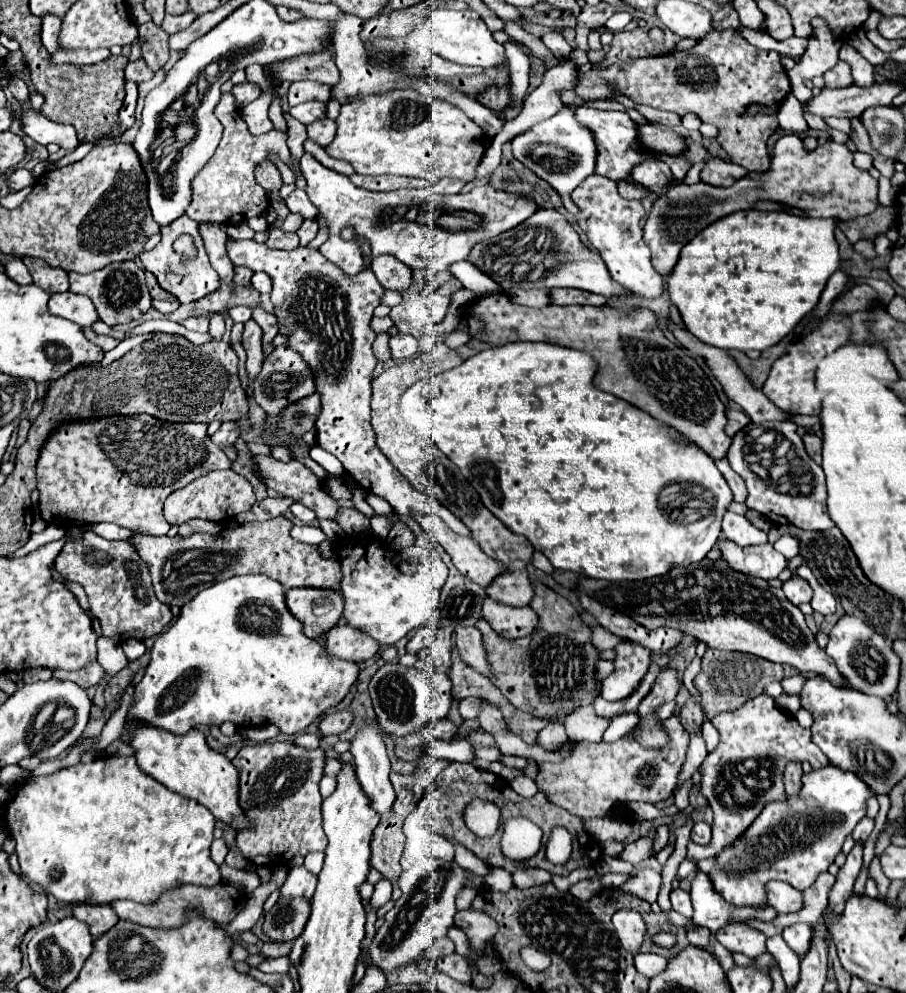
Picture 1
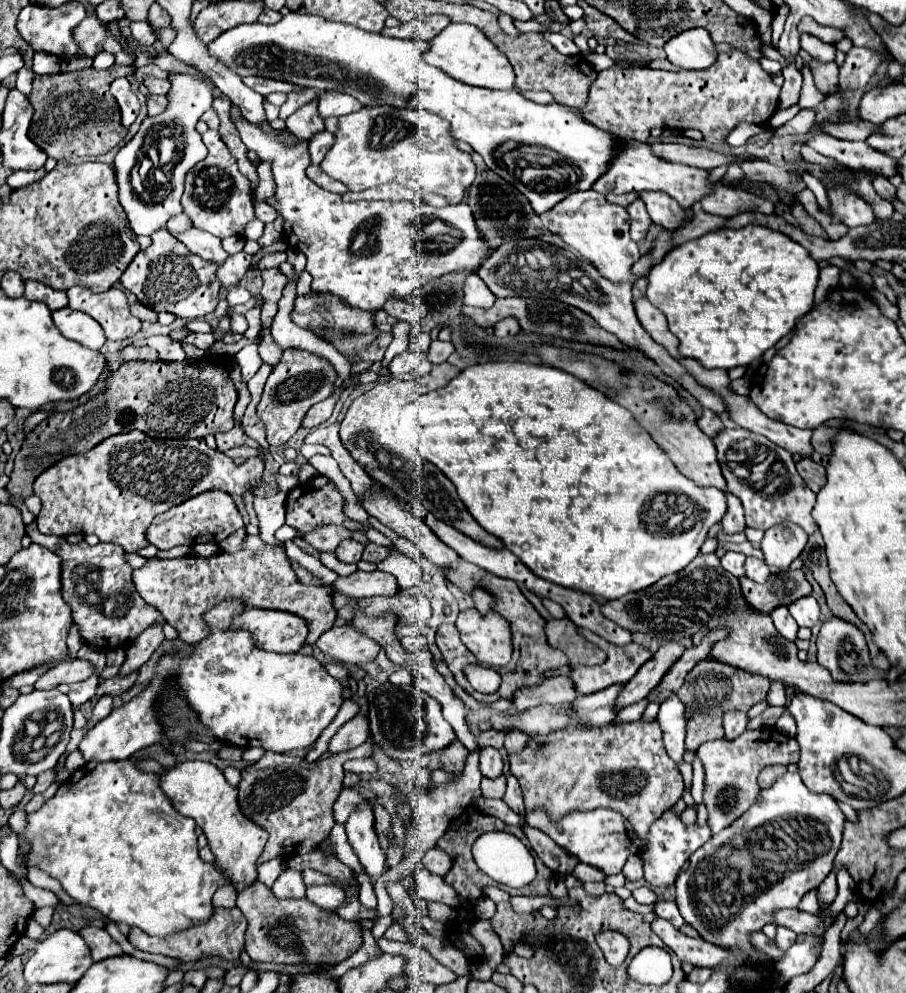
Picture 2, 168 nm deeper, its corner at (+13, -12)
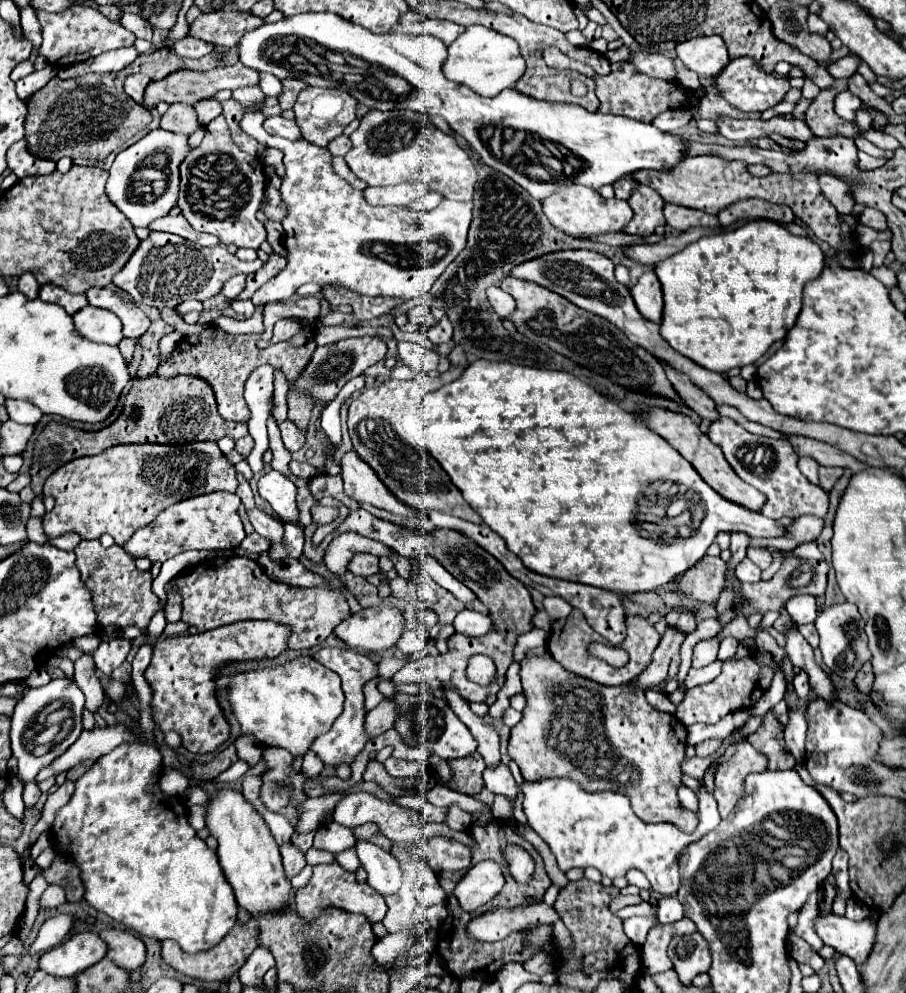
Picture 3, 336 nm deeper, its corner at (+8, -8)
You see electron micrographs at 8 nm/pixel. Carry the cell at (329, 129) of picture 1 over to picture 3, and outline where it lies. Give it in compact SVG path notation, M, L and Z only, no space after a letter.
M340 135L340 137L332 139L332 143L328 143L328 151L332 155L346 155L350 147L352 147L352 143L350 143L350 139L346 135Z

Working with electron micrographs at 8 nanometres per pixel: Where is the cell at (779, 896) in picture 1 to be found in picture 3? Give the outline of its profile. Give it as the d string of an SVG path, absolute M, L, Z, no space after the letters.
M828 913L816 917L816 933L824 945L832 945L838 953L848 955L856 965L862 965L876 941L876 921L850 921L844 915Z

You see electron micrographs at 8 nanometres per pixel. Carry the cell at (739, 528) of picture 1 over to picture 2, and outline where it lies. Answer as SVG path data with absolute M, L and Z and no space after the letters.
M729 551L729 553L721 559L723 569L727 569L727 571L729 571L733 577L737 577L737 579L745 577L743 563L745 563L745 555L743 555L743 553L737 553L737 551Z

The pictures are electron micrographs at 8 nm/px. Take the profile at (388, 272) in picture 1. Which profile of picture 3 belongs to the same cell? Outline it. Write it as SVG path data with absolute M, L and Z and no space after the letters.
M416 305L416 307L408 309L406 315L416 325L428 325L428 327L434 325L434 317L432 317L432 311L430 311L428 305Z

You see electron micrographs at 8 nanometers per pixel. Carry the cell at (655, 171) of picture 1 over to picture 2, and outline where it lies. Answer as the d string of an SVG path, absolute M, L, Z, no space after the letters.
M643 191L639 193L639 197L647 205L647 213L651 215L655 225L661 225L663 229L673 231L685 223L687 211L679 207L679 203L675 203L675 199L671 199L669 195L663 195L661 191L655 191L655 193Z

